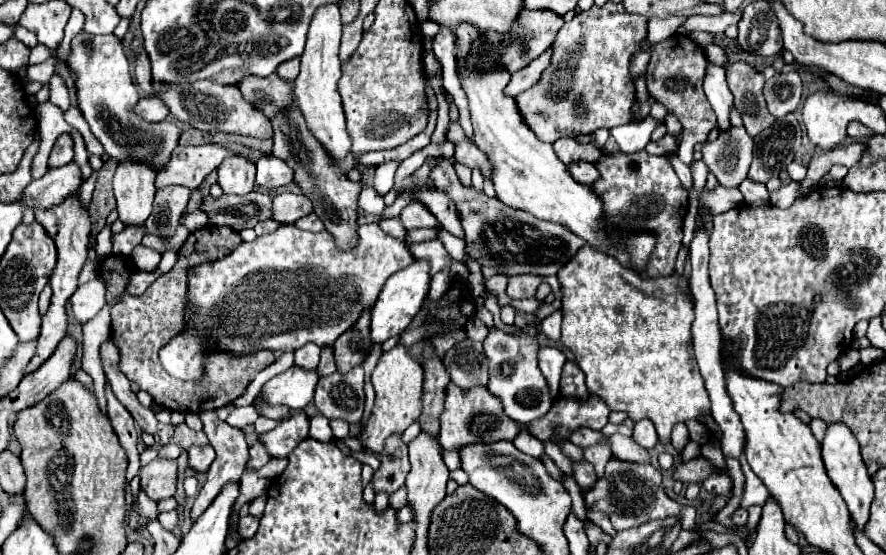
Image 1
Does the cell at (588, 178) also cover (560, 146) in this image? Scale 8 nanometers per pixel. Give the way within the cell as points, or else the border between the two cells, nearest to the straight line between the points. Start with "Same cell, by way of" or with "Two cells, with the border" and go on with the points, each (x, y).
Two cells, with the border (568, 165), (570, 163), (578, 161), (594, 163)

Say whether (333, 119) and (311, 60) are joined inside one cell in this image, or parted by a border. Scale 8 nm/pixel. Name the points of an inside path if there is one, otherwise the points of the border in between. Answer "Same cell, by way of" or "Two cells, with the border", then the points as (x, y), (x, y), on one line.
Same cell, by way of (320, 90)

